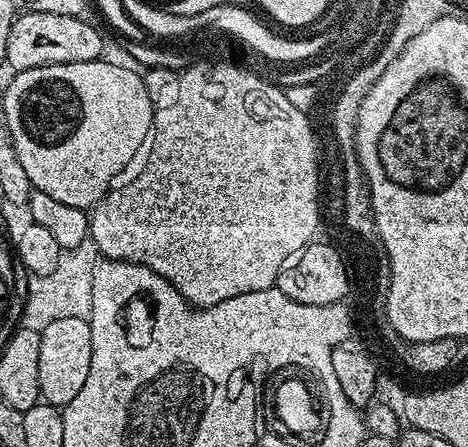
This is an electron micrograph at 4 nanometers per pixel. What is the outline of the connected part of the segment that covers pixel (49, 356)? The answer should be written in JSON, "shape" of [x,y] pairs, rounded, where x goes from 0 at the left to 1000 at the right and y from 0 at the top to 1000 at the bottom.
{"shape":[[[188,711],[113,714],[113,723],[90,729],[83,765],[88,794],[79,801],[83,886],[103,906],[132,911],[165,886],[182,846],[190,841],[190,803],[199,803],[194,723]]]}

